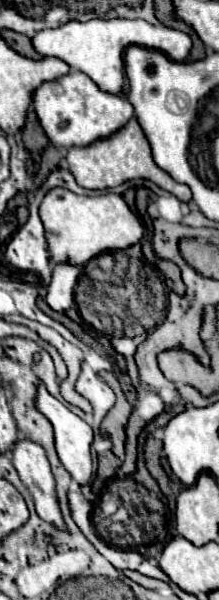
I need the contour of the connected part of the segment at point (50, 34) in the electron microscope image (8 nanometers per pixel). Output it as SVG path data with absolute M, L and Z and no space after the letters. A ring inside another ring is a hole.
M70 20L58 28L40 30L32 38L32 44L38 54L64 60L70 68L84 72L102 90L110 94L118 94L122 90L122 74L124 74L122 54L130 44L150 48L150 50L152 48L160 50L176 62L182 62L190 54L190 48L192 48L192 40L188 34L166 28L162 24L152 26L146 20L88 20L88 22Z

